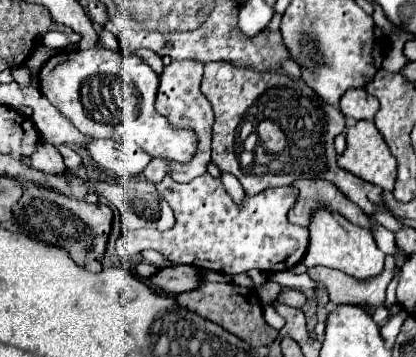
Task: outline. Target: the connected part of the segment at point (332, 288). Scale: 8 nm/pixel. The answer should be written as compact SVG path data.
M386 255L386 265L382 275L376 279L358 283L344 275L342 271L330 269L330 267L310 267L308 275L312 281L326 287L330 301L334 305L364 305L366 309L378 309L384 305L386 299L386 287L394 275L398 255Z

